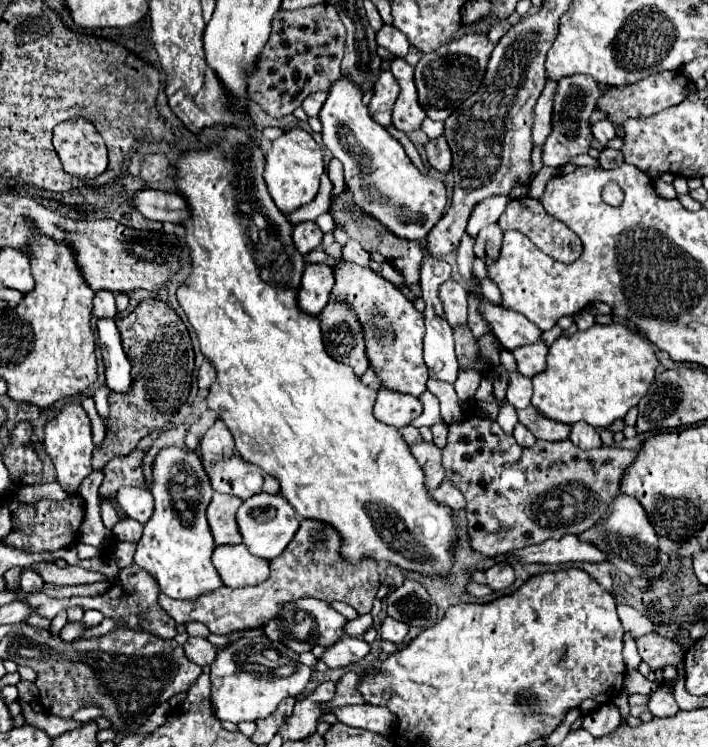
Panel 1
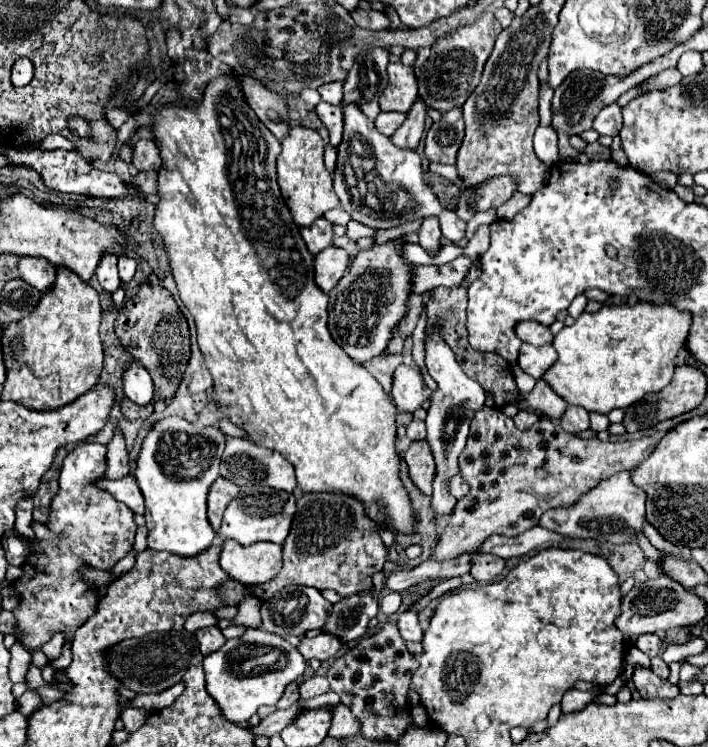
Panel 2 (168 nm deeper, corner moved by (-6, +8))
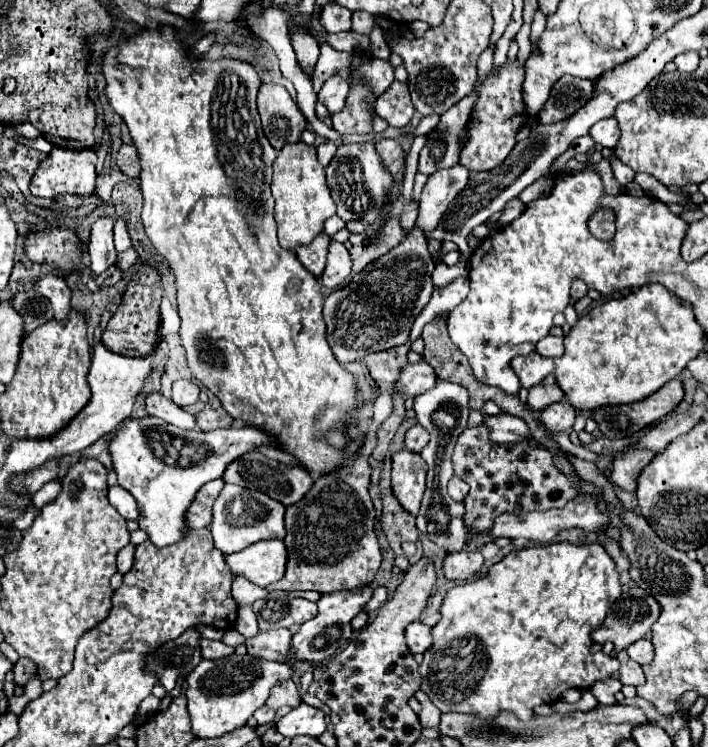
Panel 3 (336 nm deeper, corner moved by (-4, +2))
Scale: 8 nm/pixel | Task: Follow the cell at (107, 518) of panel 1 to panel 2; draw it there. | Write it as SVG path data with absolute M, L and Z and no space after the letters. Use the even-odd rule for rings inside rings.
M115 426L115 434L113 440L107 444L107 472L105 478L107 480L115 480L115 478L123 478L125 474L129 474L129 456L127 456L127 444L125 438L121 434L121 430Z

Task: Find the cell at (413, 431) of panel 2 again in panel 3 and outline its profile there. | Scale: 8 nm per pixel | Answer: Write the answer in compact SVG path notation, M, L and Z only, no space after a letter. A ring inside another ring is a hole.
M421 424L407 430L407 434L405 434L405 448L407 450L419 454L427 444L429 444L429 432Z

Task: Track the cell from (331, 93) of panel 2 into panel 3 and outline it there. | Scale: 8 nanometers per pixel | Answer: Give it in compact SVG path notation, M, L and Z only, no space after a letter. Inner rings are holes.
M331 76L325 80L323 88L317 94L317 100L329 110L329 114L341 112L345 106L345 98L349 94L349 82L341 76Z

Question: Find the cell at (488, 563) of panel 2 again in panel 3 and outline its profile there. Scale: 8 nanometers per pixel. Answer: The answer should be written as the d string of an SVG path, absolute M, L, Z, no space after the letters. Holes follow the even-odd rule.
M455 552L455 554L447 554L443 556L441 562L441 570L445 574L445 578L449 580L469 580L473 578L483 566L483 556L481 552Z

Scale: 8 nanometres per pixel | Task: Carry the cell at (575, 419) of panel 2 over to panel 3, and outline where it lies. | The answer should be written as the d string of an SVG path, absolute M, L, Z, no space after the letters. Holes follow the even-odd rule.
M561 400L561 402L541 410L539 420L543 422L543 426L547 426L553 432L559 432L559 430L569 432L573 426L573 420L575 420L575 410L573 410L573 406L569 406L569 402Z

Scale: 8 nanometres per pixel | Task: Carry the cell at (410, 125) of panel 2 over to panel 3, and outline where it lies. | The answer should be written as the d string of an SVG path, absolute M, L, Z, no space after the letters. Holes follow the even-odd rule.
M379 140L375 142L375 150L381 158L381 164L393 172L393 174L403 174L405 170L405 152L397 140Z

